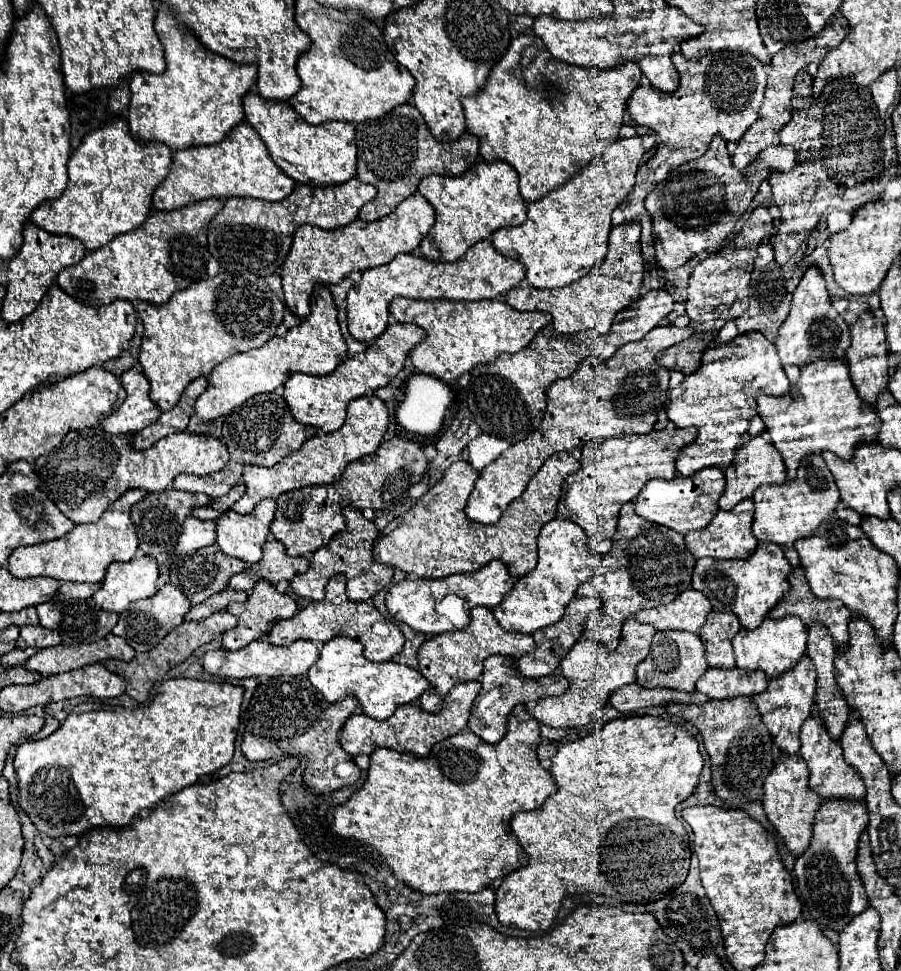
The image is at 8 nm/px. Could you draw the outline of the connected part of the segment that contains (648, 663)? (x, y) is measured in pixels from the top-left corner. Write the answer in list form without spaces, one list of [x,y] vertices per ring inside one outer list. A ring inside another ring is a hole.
[[[657,631],[651,651],[637,669],[637,683],[643,687],[669,687],[677,691],[693,691],[695,681],[709,669],[705,661],[705,647],[697,633],[683,631]]]

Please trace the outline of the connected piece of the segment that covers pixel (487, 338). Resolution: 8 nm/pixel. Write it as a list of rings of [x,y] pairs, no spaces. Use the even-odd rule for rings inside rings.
[[[395,297],[389,305],[391,315],[399,323],[415,323],[425,329],[427,337],[411,349],[411,359],[417,371],[433,375],[445,383],[453,383],[475,365],[491,363],[501,353],[517,353],[527,347],[533,337],[549,325],[551,317],[543,311],[519,313],[505,301],[423,301]]]

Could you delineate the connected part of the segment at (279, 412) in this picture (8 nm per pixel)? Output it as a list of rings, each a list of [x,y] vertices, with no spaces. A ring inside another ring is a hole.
[[[275,391],[255,395],[255,397],[247,399],[241,407],[237,407],[229,415],[225,415],[223,441],[225,441],[225,445],[229,447],[229,453],[231,453],[231,459],[229,459],[227,467],[221,469],[219,473],[211,475],[211,477],[197,477],[197,475],[187,475],[187,473],[177,475],[175,481],[173,481],[173,489],[189,491],[189,493],[207,493],[209,497],[221,497],[241,479],[243,465],[249,463],[249,465],[273,467],[285,455],[299,449],[303,445],[303,441],[313,437],[315,433],[317,433],[315,427],[297,423],[293,419],[283,395],[279,395]]]

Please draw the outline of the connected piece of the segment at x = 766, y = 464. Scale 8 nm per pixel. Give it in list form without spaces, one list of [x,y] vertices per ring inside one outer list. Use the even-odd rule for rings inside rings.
[[[753,437],[751,441],[743,443],[741,447],[737,447],[735,451],[735,459],[731,461],[731,465],[725,469],[725,491],[719,499],[719,507],[729,511],[733,509],[739,501],[747,499],[753,495],[753,491],[763,485],[763,483],[785,483],[787,475],[785,475],[785,463],[781,459],[781,453],[771,445],[769,439],[765,437]]]

